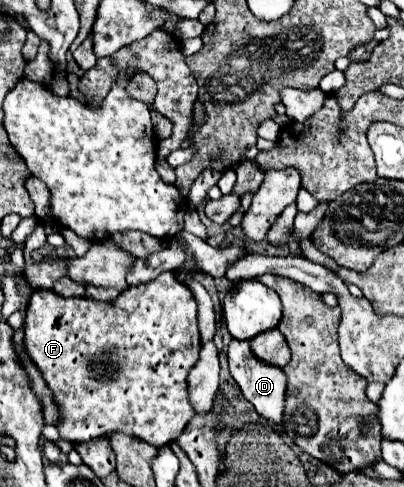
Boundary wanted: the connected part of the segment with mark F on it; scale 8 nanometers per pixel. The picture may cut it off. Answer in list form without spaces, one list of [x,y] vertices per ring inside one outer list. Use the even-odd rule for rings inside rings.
[[[162,272],[156,280],[152,280],[148,284],[126,288],[114,302],[96,302],[90,298],[64,298],[64,296],[56,294],[54,290],[34,290],[30,296],[28,310],[26,310],[24,346],[26,346],[28,356],[34,360],[34,364],[42,372],[44,380],[48,382],[50,390],[54,392],[54,400],[56,400],[60,414],[62,414],[62,422],[58,426],[58,432],[68,442],[88,442],[88,440],[96,440],[96,438],[106,438],[112,432],[124,432],[128,436],[134,436],[134,438],[140,438],[148,444],[152,444],[156,448],[170,444],[172,436],[176,436],[176,432],[182,432],[184,424],[188,424],[188,420],[192,420],[192,416],[196,414],[190,400],[188,400],[186,382],[188,382],[188,372],[192,370],[192,366],[198,360],[200,344],[202,342],[200,342],[198,324],[196,324],[196,300],[194,300],[192,292],[182,282],[178,282],[172,272]]]

